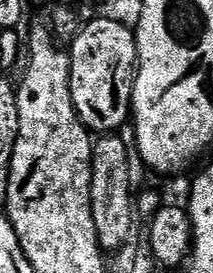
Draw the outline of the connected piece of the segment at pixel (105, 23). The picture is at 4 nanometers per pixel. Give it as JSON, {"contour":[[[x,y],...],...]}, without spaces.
{"contour":[[[96,17],[74,37],[68,52],[71,101],[75,101],[83,125],[101,137],[120,132],[120,127],[130,122],[133,110],[133,83],[137,80],[134,28],[117,19]]]}

